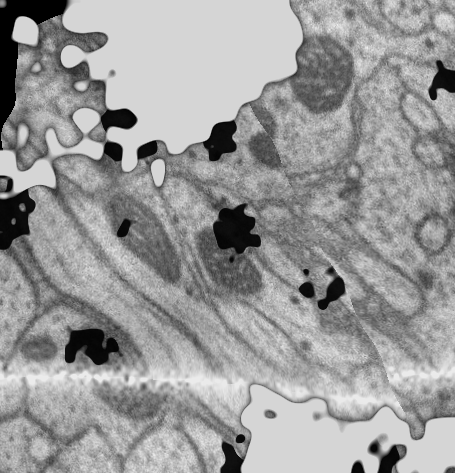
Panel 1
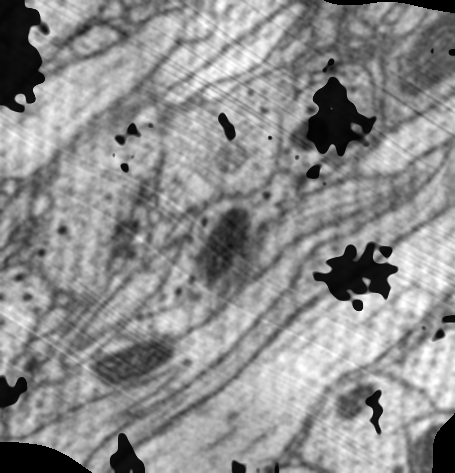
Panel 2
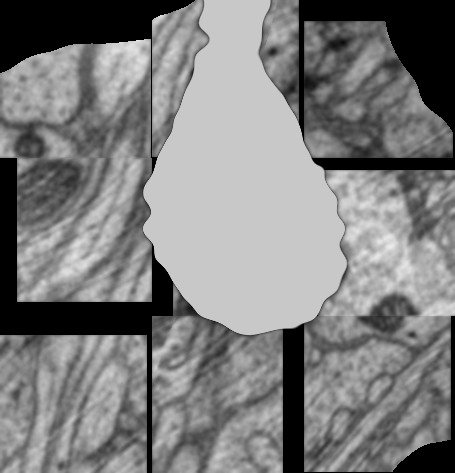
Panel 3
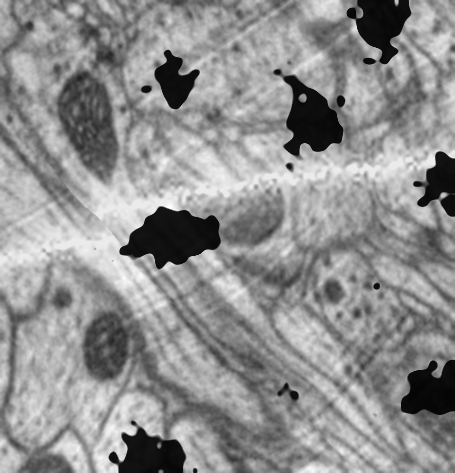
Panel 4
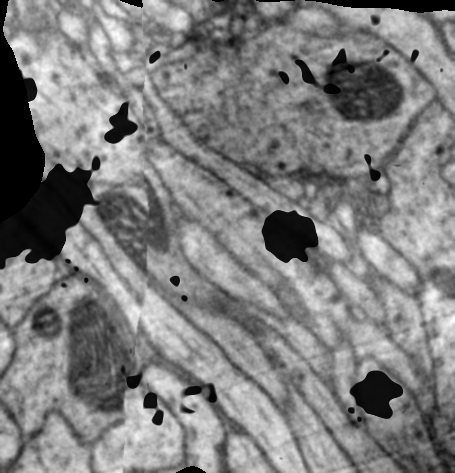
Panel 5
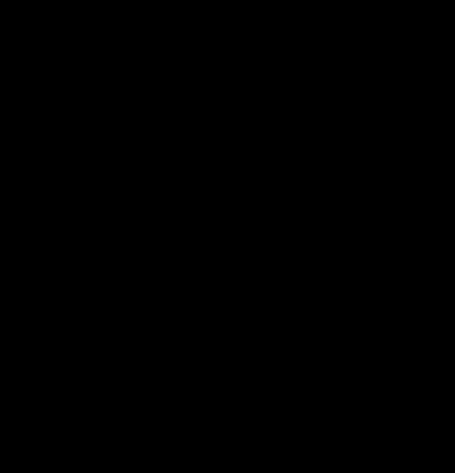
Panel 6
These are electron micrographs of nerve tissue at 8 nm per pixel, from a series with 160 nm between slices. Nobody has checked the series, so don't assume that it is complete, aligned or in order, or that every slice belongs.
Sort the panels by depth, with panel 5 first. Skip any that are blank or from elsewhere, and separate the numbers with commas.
5, 1, 3, 4, 2

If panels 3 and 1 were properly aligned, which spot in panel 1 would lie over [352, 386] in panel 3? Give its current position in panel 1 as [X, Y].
[397, 135]

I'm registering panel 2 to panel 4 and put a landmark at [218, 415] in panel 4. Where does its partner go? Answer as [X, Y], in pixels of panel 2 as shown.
[439, 285]

